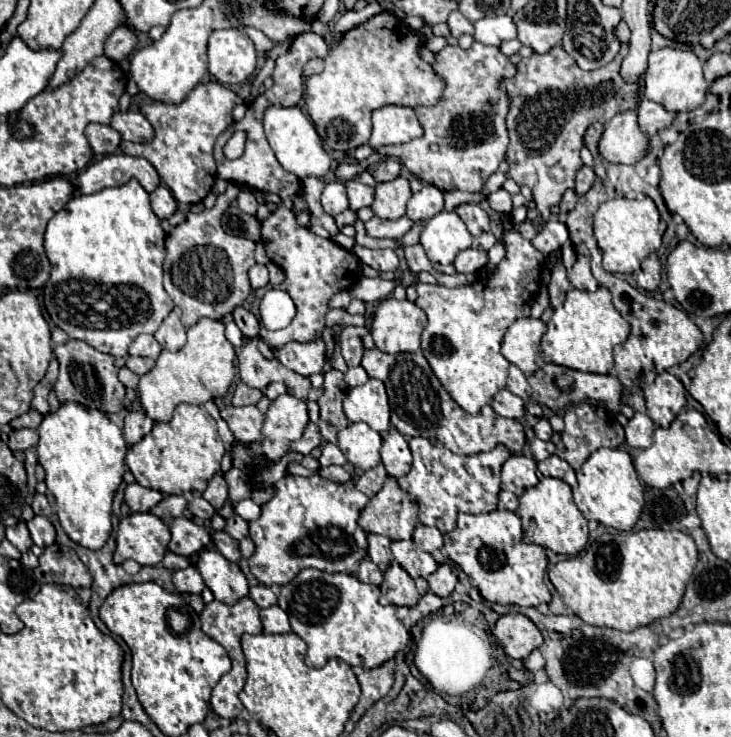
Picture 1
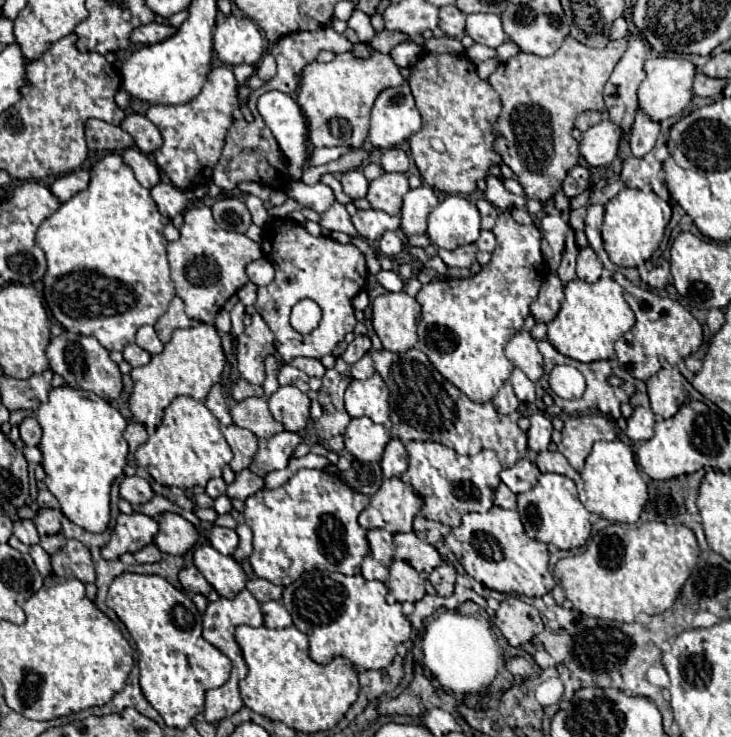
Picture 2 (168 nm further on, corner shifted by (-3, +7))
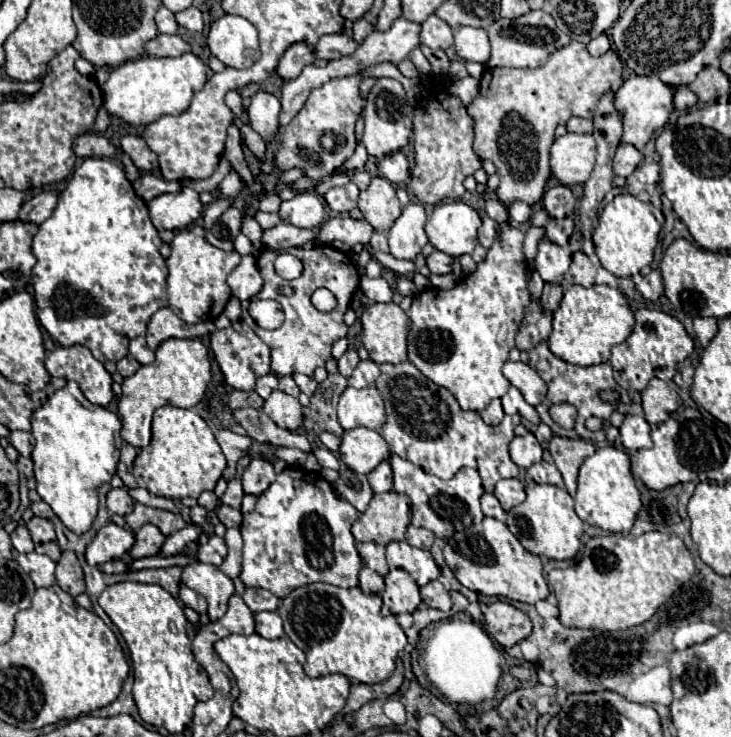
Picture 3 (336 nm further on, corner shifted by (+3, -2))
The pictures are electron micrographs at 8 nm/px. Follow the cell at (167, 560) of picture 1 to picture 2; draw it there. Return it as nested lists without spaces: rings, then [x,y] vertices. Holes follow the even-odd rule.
[[[152,543],[150,547],[144,547],[142,551],[136,551],[134,557],[136,557],[138,563],[156,563],[156,561],[164,559],[164,553]]]

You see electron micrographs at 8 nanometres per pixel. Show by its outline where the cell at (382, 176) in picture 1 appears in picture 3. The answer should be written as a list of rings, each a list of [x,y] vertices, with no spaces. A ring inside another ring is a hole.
[[[394,152],[394,154],[388,154],[380,164],[380,174],[394,182],[394,184],[402,184],[410,178],[410,164],[408,164],[408,158],[404,152]]]

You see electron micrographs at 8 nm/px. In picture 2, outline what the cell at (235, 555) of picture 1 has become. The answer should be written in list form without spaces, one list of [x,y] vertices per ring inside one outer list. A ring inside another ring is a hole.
[[[214,525],[210,535],[208,535],[210,543],[214,549],[218,549],[224,555],[232,555],[238,547],[238,535],[234,529],[226,529],[226,527],[218,527]]]

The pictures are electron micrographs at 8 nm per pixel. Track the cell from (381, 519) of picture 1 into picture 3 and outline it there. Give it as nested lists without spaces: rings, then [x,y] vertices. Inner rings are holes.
[[[394,490],[384,494],[374,494],[368,508],[352,524],[352,534],[358,542],[388,544],[392,540],[404,540],[406,528],[410,524],[410,504],[408,496]]]

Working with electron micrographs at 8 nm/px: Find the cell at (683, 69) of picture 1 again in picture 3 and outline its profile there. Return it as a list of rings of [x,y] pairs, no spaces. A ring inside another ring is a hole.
[[[630,74],[614,96],[614,108],[622,114],[622,126],[624,126],[620,144],[632,144],[638,150],[642,150],[650,140],[650,136],[668,122],[668,116],[672,112],[672,96],[674,90],[662,80],[656,80],[656,76]]]

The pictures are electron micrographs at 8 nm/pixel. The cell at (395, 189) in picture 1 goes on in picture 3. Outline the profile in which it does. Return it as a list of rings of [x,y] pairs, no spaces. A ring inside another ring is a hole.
[[[380,176],[372,178],[370,186],[360,192],[358,208],[364,214],[364,220],[372,224],[372,228],[378,232],[388,232],[402,212],[396,190],[386,178]]]

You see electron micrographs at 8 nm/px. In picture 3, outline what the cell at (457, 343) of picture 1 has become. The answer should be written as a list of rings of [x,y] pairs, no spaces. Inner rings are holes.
[[[500,224],[502,240],[496,242],[476,272],[450,290],[428,288],[414,296],[410,310],[408,360],[434,384],[448,388],[464,410],[482,412],[494,398],[502,398],[510,382],[502,374],[514,336],[524,320],[530,292],[526,286],[528,264],[522,252],[524,234],[510,224]]]

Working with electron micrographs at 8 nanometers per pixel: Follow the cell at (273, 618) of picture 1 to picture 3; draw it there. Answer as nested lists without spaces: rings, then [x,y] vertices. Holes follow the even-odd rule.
[[[256,612],[254,618],[256,618],[256,632],[262,638],[276,640],[276,638],[284,636],[282,620],[280,620],[280,616],[276,612]]]

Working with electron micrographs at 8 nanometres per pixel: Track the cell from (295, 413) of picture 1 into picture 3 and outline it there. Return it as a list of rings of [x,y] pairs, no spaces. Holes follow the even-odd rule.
[[[274,390],[262,408],[270,420],[286,430],[296,430],[302,424],[302,404],[298,402],[298,398],[288,396],[280,390]]]

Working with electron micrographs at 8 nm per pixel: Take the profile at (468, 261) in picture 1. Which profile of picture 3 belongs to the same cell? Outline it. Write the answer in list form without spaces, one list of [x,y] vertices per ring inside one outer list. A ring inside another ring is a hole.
[[[436,250],[434,254],[430,254],[426,258],[426,266],[430,268],[432,274],[448,274],[448,272],[452,272],[452,258],[448,254]]]

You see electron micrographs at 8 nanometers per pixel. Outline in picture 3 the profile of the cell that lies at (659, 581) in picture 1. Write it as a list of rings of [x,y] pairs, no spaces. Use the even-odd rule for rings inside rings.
[[[646,532],[638,538],[608,534],[592,538],[574,566],[552,570],[548,584],[556,592],[564,626],[612,632],[646,622],[694,572],[688,548],[674,534]]]

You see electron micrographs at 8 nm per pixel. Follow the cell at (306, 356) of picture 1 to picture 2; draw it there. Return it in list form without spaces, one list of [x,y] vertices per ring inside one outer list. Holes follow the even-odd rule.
[[[296,357],[290,361],[290,365],[302,369],[304,373],[308,373],[310,377],[316,375],[316,377],[322,377],[326,373],[326,367],[318,361],[318,359],[312,359],[312,357]]]

